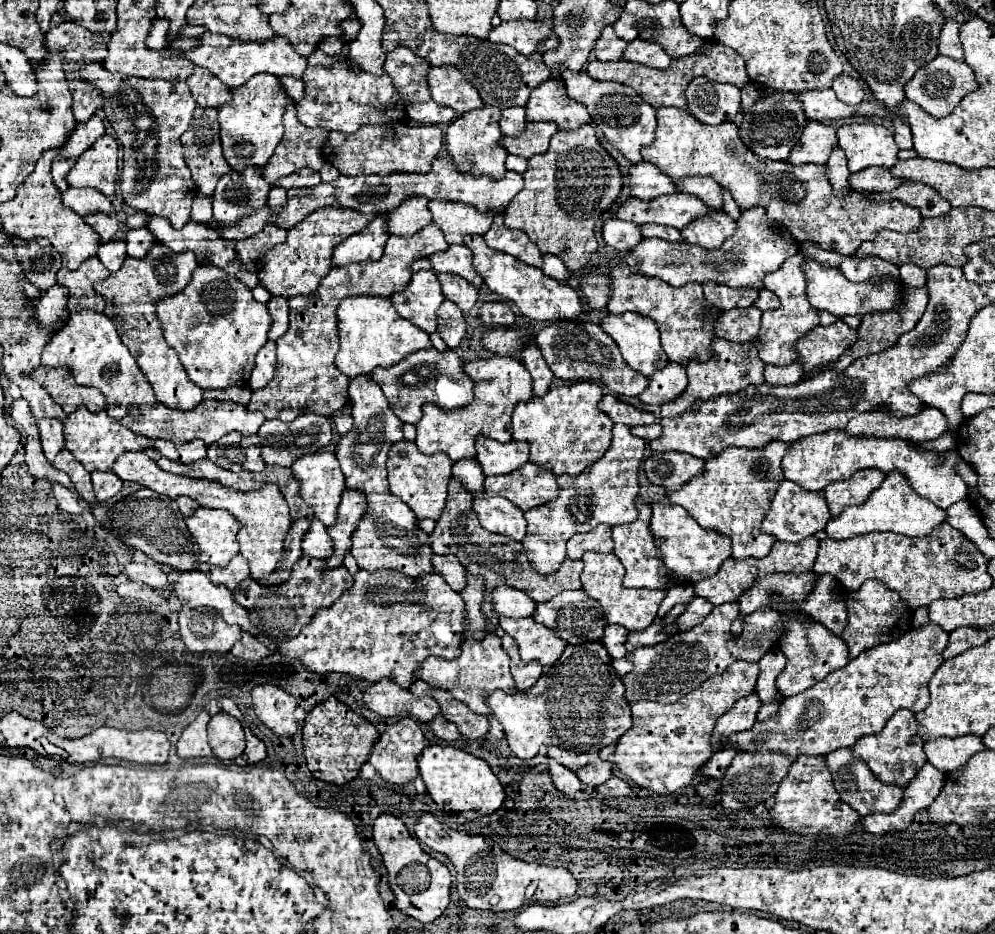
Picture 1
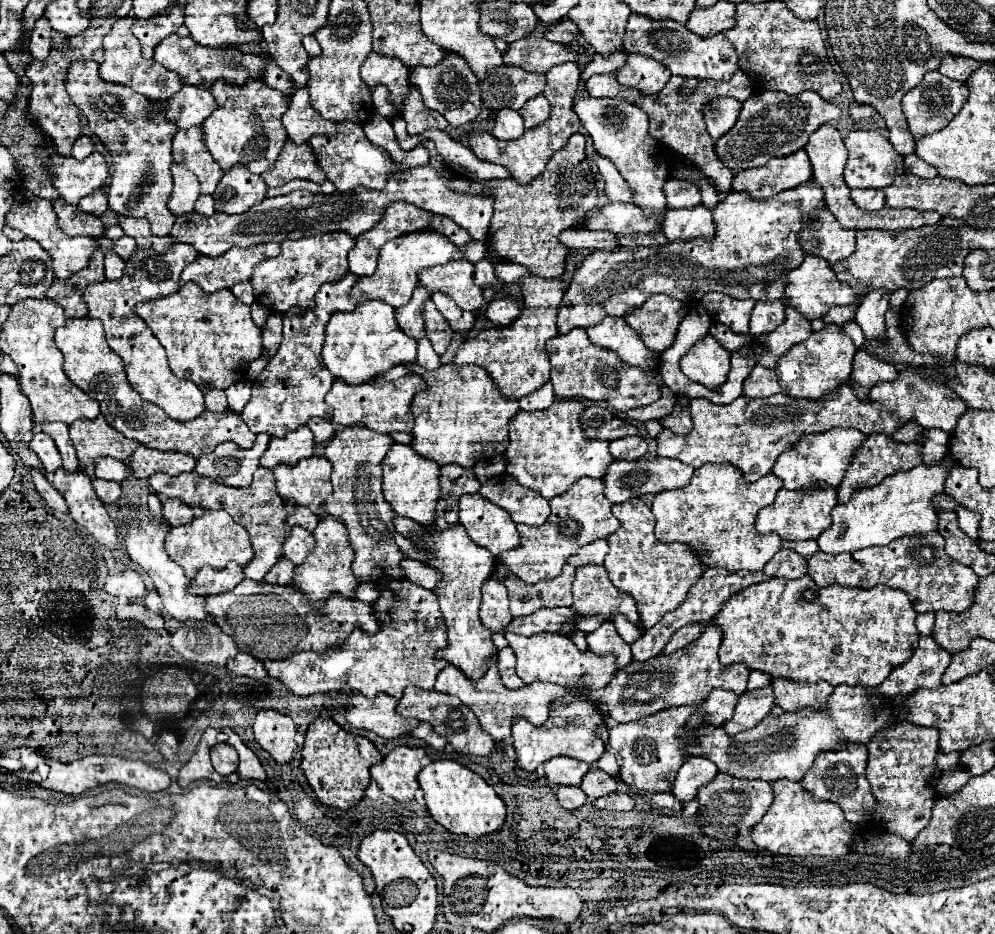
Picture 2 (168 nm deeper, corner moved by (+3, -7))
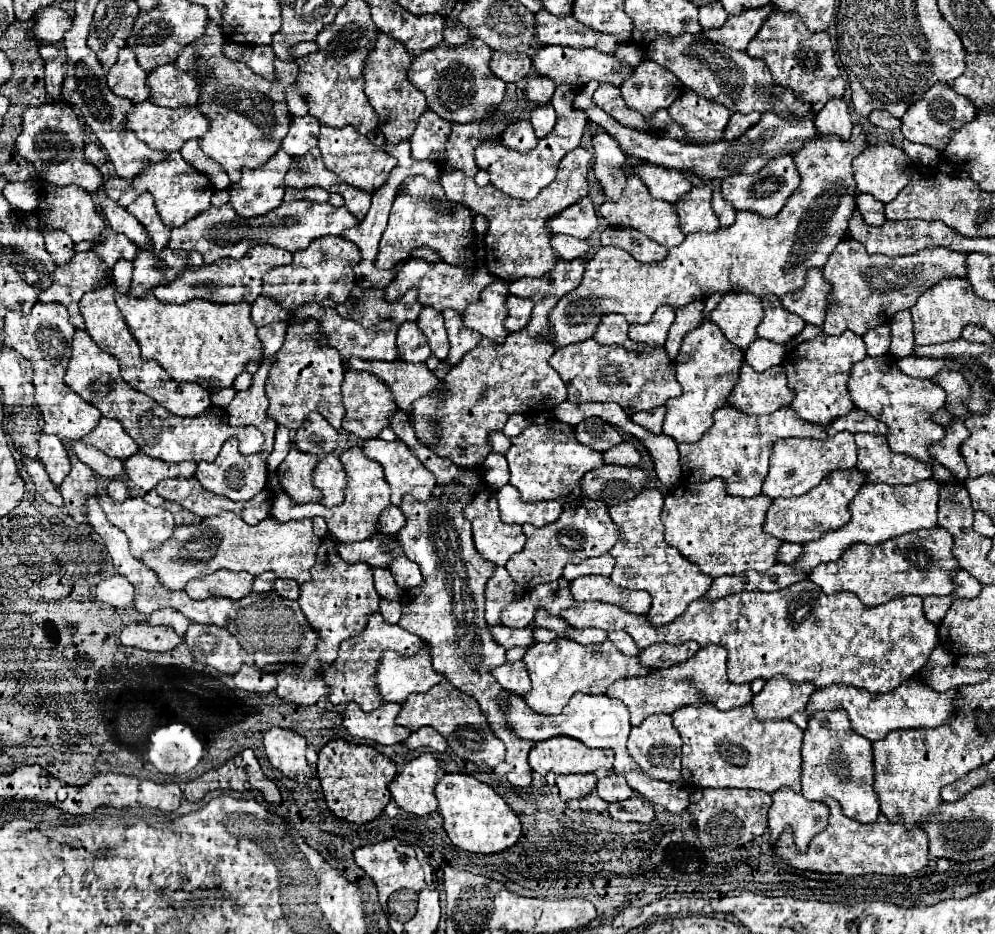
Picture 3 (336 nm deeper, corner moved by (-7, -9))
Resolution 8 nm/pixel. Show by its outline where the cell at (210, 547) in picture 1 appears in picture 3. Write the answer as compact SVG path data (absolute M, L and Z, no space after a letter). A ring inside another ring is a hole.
M219 513L203 519L199 525L177 527L175 533L155 551L143 555L141 561L159 577L159 583L171 591L183 589L191 579L211 575L219 569L247 571L253 577L273 571L279 579L295 579L299 585L311 581L311 567L315 565L321 539L313 533L311 519L279 523L273 517L257 525L247 525L235 513Z

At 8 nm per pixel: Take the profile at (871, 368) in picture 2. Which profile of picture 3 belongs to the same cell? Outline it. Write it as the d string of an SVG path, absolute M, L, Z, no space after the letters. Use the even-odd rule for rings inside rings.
M889 353L883 357L867 355L863 361L855 363L849 371L849 393L857 409L887 425L887 443L893 453L905 453L915 459L929 461L933 465L933 479L937 481L955 479L951 471L939 467L939 463L931 461L927 455L927 447L945 435L943 427L933 421L935 409L941 409L945 403L945 391L939 385L931 383L929 379L915 379L905 375L897 367L897 357Z

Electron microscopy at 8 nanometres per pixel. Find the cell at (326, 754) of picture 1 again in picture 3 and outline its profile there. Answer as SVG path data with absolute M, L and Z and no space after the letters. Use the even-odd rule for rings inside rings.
M333 739L319 751L317 777L321 781L325 803L339 819L349 823L363 825L383 813L391 801L387 785L395 779L395 775L395 763L369 745L351 745L343 739Z

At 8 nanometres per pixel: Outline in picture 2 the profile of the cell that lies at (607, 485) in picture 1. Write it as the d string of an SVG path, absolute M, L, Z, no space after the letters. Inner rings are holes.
M583 477L575 485L571 485L563 495L549 499L551 515L539 527L517 525L521 535L521 547L511 549L509 553L501 553L497 559L505 563L511 573L515 573L525 583L551 581L561 575L561 567L567 563L567 557L577 553L583 545L589 545L597 539L607 539L621 521L611 513L613 503L605 497L605 481Z

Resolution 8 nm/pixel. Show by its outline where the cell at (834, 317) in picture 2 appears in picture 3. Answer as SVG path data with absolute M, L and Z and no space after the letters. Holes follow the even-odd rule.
M843 239L823 269L823 279L831 285L827 297L827 313L821 325L825 335L841 335L845 329L865 335L877 325L885 325L893 319L897 311L911 309L919 295L945 277L965 277L967 255L955 255L945 247L929 247L929 251L919 251L915 255L887 259L885 255L867 255L863 245L855 239Z

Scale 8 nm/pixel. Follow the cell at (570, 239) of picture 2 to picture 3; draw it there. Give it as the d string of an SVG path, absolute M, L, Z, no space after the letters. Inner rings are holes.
M553 235L551 237L551 247L553 247L553 253L559 259L573 261L577 257L585 257L587 255L587 251L591 249L591 241L575 239L571 235Z

